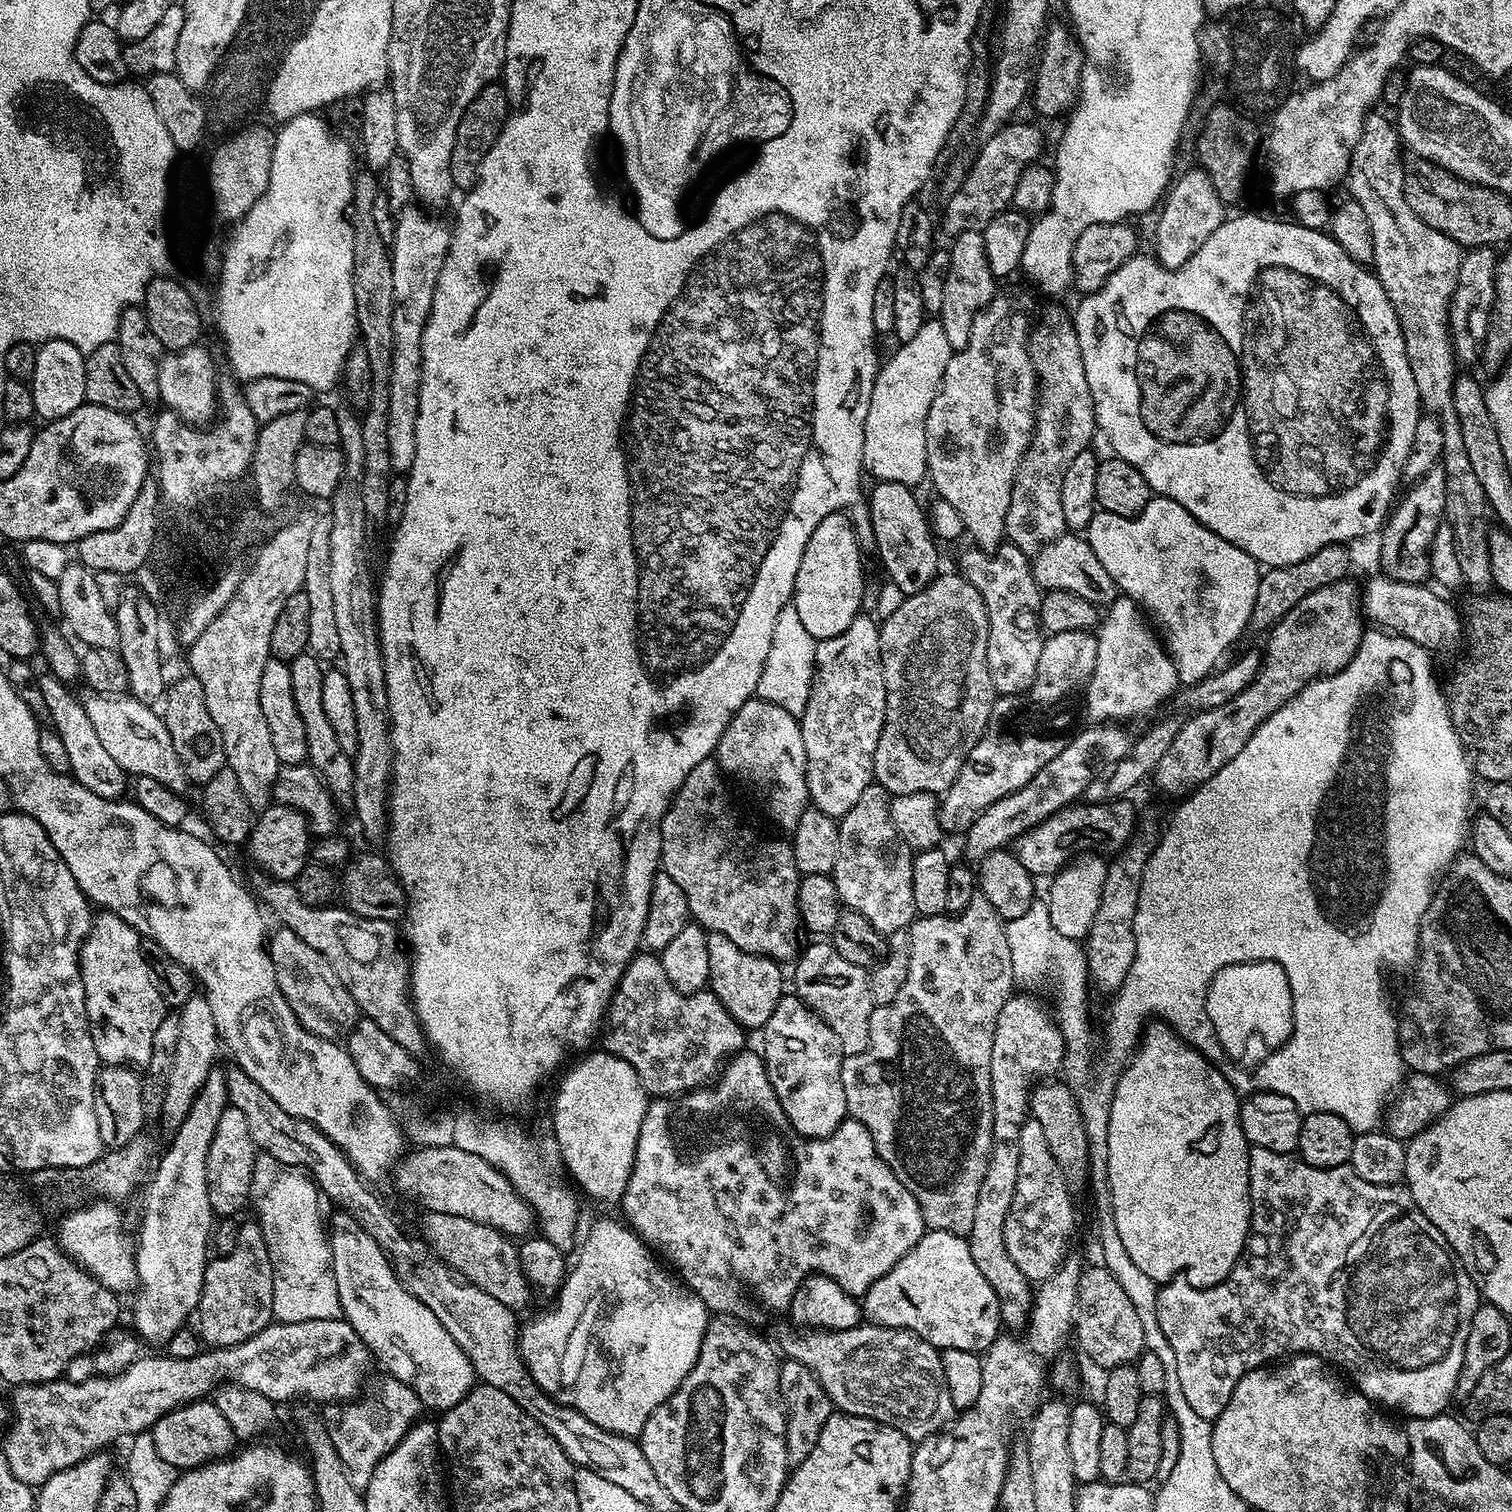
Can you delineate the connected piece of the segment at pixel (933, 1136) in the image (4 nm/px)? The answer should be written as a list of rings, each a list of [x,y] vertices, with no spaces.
[[[982,895],[970,898],[970,906],[955,914],[939,916],[920,916],[908,925],[908,969],[906,982],[902,982],[902,990],[894,994],[894,1002],[873,1007],[870,1014],[870,1038],[866,1050],[857,1056],[845,1056],[840,1067],[842,1086],[846,1090],[846,1106],[848,1116],[862,1122],[874,1140],[874,1146],[894,1170],[898,1182],[914,1194],[918,1206],[922,1210],[922,1218],[929,1229],[937,1232],[952,1232],[956,1236],[967,1237],[974,1226],[974,1209],[978,1207],[978,1190],[982,1187],[982,1178],[986,1178],[986,1166],[992,1153],[992,1135],[994,1134],[994,1106],[992,1105],[992,1083],[990,1082],[990,1054],[994,1051],[994,1026],[998,1026],[998,1014],[1002,1014],[1002,1006],[1014,994],[1012,984],[1017,983],[1012,965],[1012,942],[1006,931],[1005,921],[990,906],[990,900]]]

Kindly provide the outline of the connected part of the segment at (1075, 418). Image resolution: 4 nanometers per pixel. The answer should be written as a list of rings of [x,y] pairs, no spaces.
[[[1052,308],[1045,314],[1048,332],[1033,331],[1028,337],[1028,353],[1036,371],[1038,381],[1038,403],[1036,406],[1036,428],[1032,432],[1032,441],[1024,452],[1024,460],[1014,478],[1014,486],[1010,494],[1010,510],[1006,510],[1006,526],[1004,534],[1007,543],[1018,550],[1035,554],[1042,546],[1054,542],[1054,538],[1065,535],[1066,529],[1062,518],[1062,474],[1066,474],[1066,466],[1074,462],[1074,457],[1082,454],[1089,447],[1092,435],[1097,435],[1094,401],[1090,394],[1090,386],[1086,382],[1086,370],[1082,362],[1082,350],[1078,346],[1078,338],[1073,321],[1064,312]]]

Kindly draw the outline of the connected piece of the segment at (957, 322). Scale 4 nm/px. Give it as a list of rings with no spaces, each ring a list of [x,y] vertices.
[[[963,232],[951,241],[948,248],[950,270],[946,274],[946,286],[942,290],[942,306],[938,313],[939,322],[946,332],[947,341],[955,350],[964,348],[970,338],[970,326],[974,318],[992,301],[998,291],[997,277],[992,275],[990,262],[986,262],[983,232]]]

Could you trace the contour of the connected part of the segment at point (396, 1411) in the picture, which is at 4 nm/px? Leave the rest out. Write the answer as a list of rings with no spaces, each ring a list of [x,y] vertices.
[[[384,1378],[376,1396],[369,1400],[357,1398],[351,1402],[341,1402],[327,1409],[326,1423],[330,1440],[342,1458],[344,1468],[348,1472],[350,1484],[358,1489],[368,1487],[374,1470],[402,1442],[405,1434],[412,1429],[422,1416],[422,1405],[418,1394],[410,1390],[401,1380]]]

